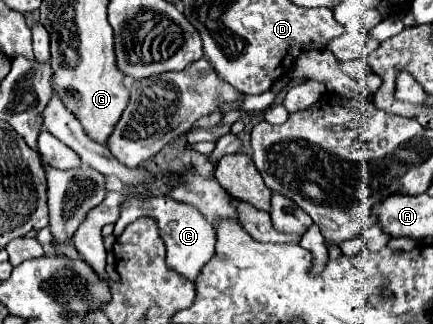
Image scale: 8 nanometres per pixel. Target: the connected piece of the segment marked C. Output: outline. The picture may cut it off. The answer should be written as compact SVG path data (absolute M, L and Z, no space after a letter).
M151 197L151 199L129 199L123 209L121 209L121 217L115 223L115 235L119 235L131 221L135 221L137 217L153 217L159 223L159 231L161 237L165 241L167 247L167 265L169 269L173 269L175 273L179 273L181 277L185 277L187 281L195 283L203 265L213 257L215 253L215 231L209 225L209 221L195 209L189 207L185 203L177 203L171 197Z

